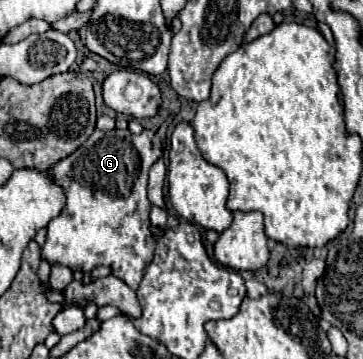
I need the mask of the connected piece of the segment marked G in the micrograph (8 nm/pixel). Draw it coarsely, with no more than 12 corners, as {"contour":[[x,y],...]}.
{"contour":[[95,130],[51,172],[51,264],[137,290],[153,258],[153,130]]}

